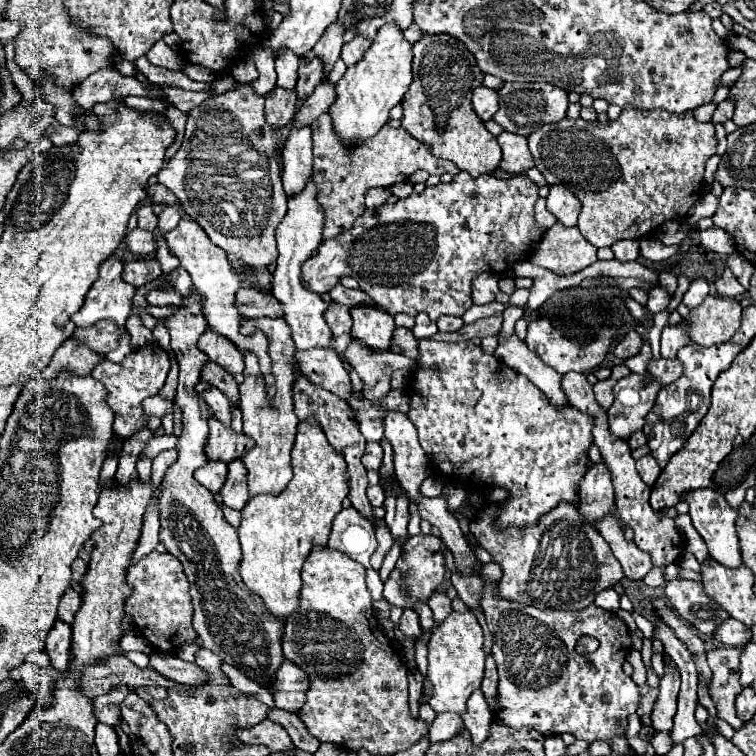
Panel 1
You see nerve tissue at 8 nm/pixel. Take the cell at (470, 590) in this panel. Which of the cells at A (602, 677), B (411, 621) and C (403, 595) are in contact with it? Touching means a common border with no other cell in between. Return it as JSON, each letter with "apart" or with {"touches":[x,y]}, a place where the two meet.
{"A":{"touches":[481,594]},"B":"apart","C":{"touches":[445,557]}}

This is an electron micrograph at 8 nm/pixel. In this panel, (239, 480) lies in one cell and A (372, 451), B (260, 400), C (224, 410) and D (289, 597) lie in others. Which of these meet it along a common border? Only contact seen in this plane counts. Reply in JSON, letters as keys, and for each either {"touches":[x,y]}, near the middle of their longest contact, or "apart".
{"A":"apart","B":{"touches":[246,477]},"C":"apart","D":{"touches":[245,504]}}

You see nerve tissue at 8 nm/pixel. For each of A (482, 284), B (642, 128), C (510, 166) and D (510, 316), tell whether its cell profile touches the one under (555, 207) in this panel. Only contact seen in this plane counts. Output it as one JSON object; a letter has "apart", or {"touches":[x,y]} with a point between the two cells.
{"A":"apart","B":{"touches":[574,194]},"C":"apart","D":"apart"}

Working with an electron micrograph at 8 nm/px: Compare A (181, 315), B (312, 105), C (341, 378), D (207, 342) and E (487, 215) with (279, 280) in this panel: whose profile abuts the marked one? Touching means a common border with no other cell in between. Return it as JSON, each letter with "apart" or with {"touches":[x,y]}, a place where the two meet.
{"A":"apart","B":{"touches":[275,230]},"C":{"touches":[314,348]},"D":"apart","E":{"touches":[301,280]}}

